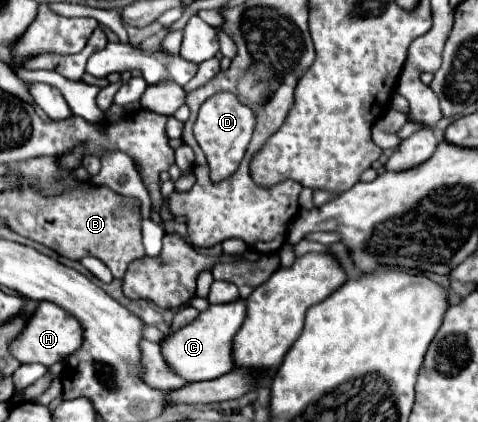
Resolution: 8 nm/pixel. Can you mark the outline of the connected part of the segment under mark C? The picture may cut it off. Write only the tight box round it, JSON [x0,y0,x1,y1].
[161,300,245,382]

